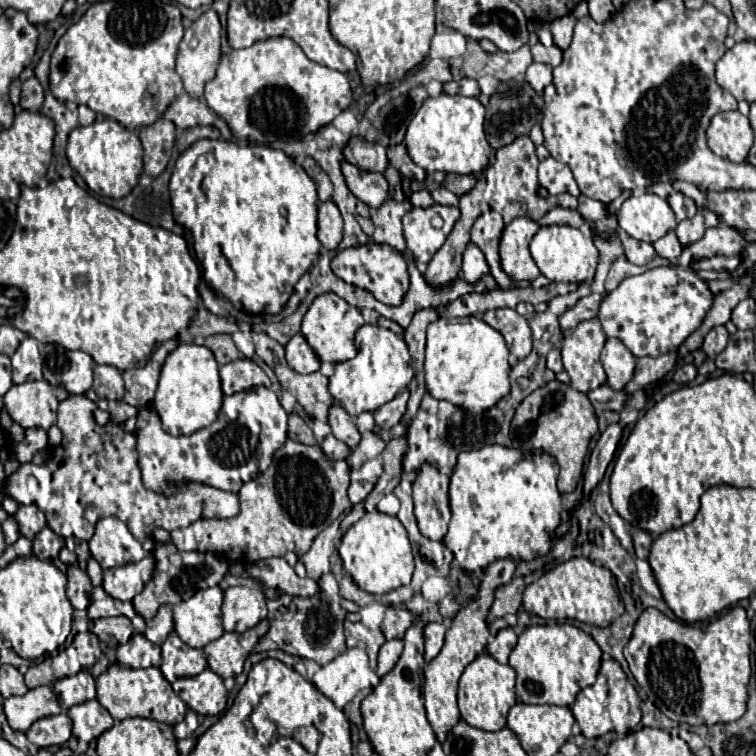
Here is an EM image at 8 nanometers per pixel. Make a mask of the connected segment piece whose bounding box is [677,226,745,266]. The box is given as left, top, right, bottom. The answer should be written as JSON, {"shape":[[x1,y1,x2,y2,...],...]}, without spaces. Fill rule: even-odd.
{"shape":[[707,228,705,236,697,240,695,244,683,246,683,252,677,260,679,266,683,264,693,264,703,258,713,258,713,256,739,256,741,250,745,248,743,236,733,230,733,228]]}

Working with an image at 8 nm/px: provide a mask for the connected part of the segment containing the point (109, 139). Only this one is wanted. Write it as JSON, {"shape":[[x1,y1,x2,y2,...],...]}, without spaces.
{"shape":[[109,118,95,120,91,126,75,128,69,134,67,158,71,168,85,180,89,190,107,198,127,196,143,172,143,148,137,134]]}

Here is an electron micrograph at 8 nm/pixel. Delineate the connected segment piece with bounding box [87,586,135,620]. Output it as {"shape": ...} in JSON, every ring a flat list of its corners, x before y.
{"shape":[[97,586,91,592,91,604,87,608,87,616,91,620,105,618,105,616,127,616,127,618,133,618,135,616,135,608,133,608,131,602,113,600,101,586]]}

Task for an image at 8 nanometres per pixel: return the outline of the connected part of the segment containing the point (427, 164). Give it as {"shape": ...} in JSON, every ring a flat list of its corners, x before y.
{"shape":[[445,92,437,98,427,98,409,122,403,140,411,160,427,172,441,170,445,174,475,174,483,170,491,154,491,146,483,130,483,116,485,108,477,98,451,96]]}

